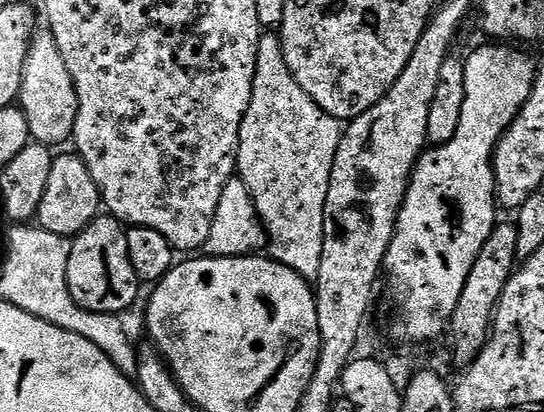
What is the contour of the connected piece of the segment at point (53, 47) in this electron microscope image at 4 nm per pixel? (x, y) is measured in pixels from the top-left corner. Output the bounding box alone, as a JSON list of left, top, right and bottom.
[18,29,78,149]

